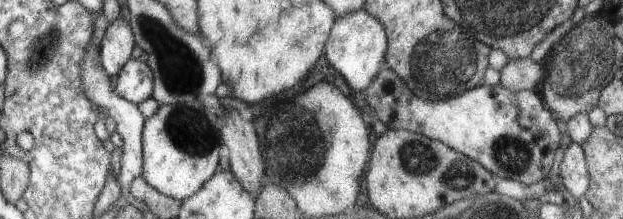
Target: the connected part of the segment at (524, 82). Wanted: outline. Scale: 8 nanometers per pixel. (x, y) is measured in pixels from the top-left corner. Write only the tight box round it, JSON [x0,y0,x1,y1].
[499,56,544,90]

